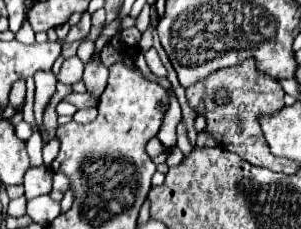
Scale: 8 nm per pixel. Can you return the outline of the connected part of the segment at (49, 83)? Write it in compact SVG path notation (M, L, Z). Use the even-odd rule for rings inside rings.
M38 71L34 75L35 83L35 100L34 100L34 116L37 122L38 129L41 132L43 144L49 141L48 135L43 128L43 111L48 104L50 98L55 92L57 79L52 71Z

